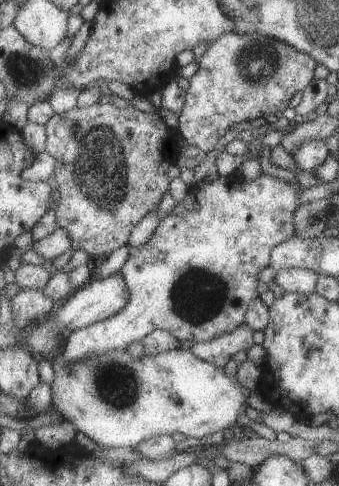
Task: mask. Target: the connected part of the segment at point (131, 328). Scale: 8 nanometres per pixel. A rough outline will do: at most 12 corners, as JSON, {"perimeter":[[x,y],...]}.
{"perimeter":[[263,173],[192,188],[122,268],[128,305],[68,363],[157,329],[248,324],[303,191]]}

